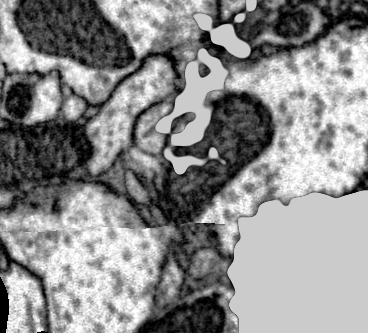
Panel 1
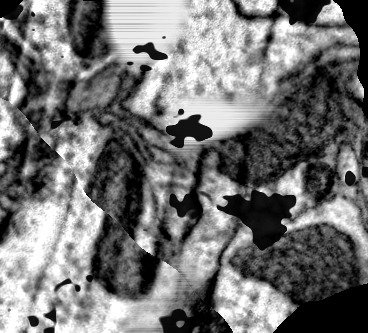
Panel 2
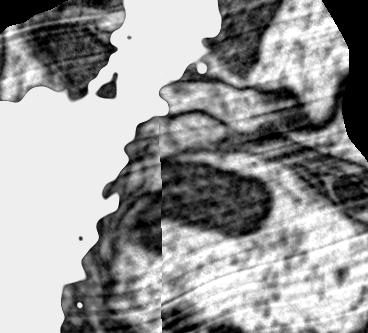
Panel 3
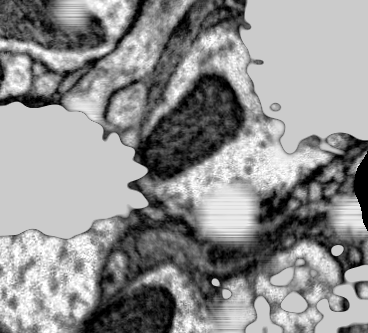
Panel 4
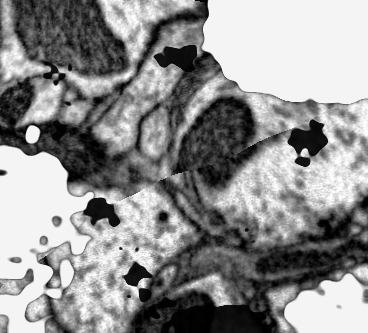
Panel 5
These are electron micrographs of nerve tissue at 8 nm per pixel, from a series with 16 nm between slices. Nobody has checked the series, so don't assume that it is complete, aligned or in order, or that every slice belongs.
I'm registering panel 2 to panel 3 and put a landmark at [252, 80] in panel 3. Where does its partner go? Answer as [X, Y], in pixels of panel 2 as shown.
[227, 269]

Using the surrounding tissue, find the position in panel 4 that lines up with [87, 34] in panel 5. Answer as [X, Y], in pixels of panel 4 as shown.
[48, 10]

